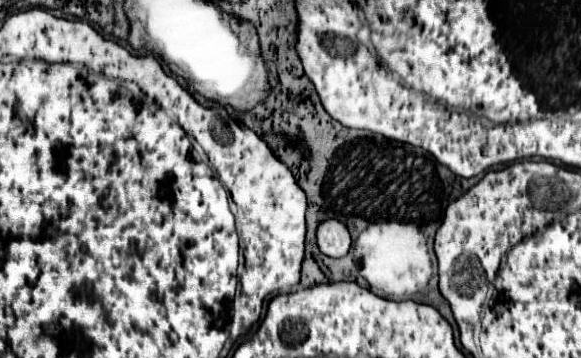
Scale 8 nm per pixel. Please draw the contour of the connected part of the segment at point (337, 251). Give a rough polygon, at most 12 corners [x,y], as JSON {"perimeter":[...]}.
{"perimeter":[[323,220],[317,246],[325,256],[345,256],[351,236],[339,220]]}

